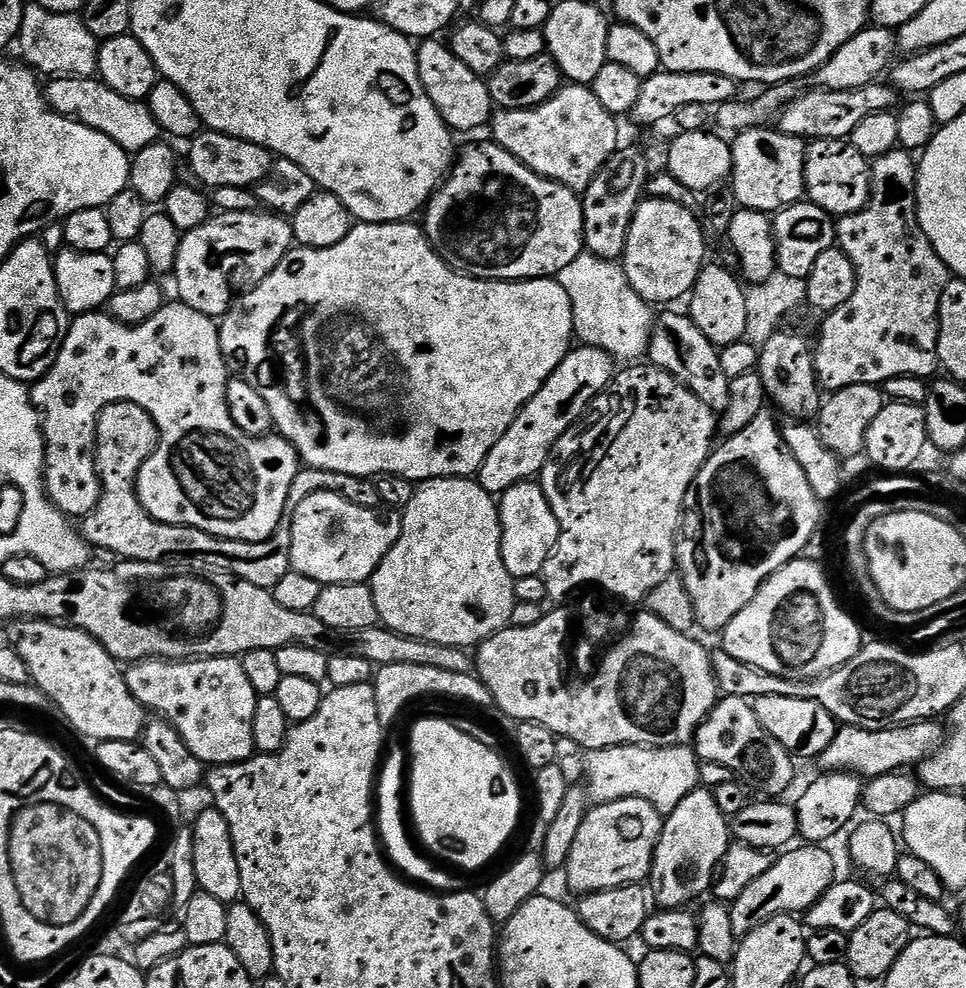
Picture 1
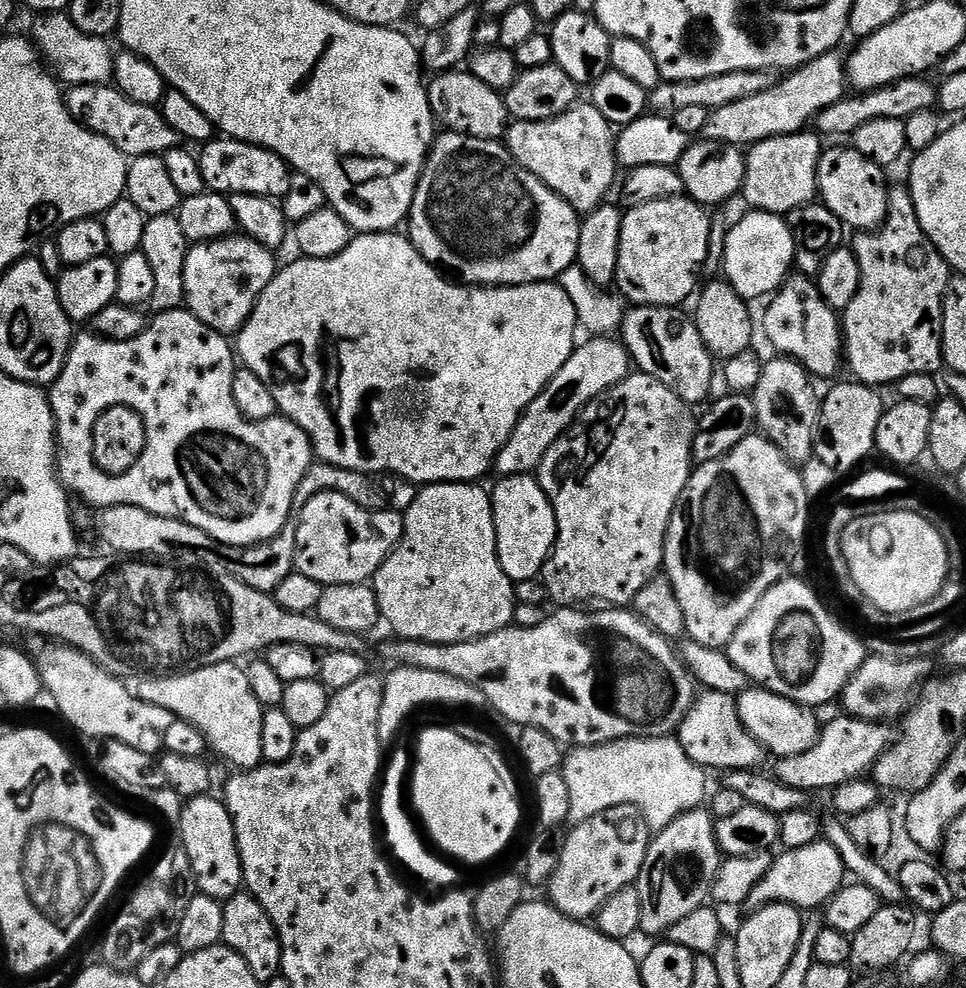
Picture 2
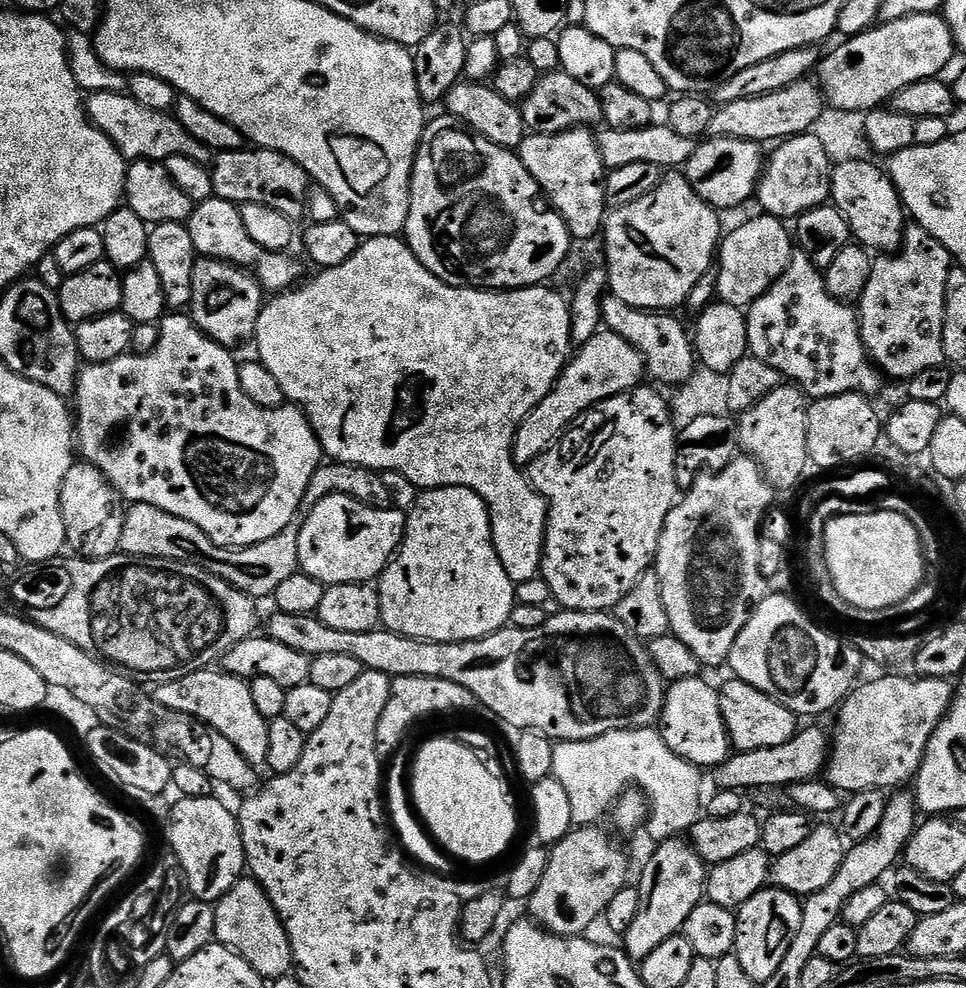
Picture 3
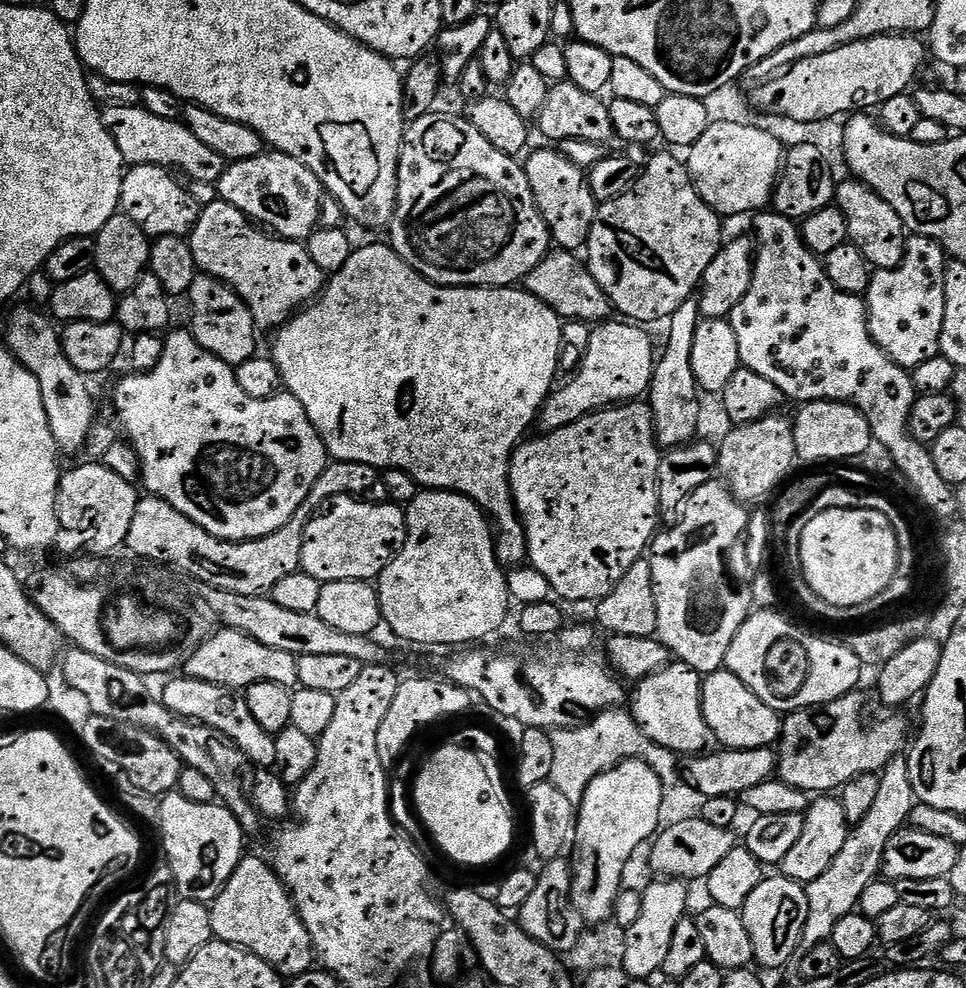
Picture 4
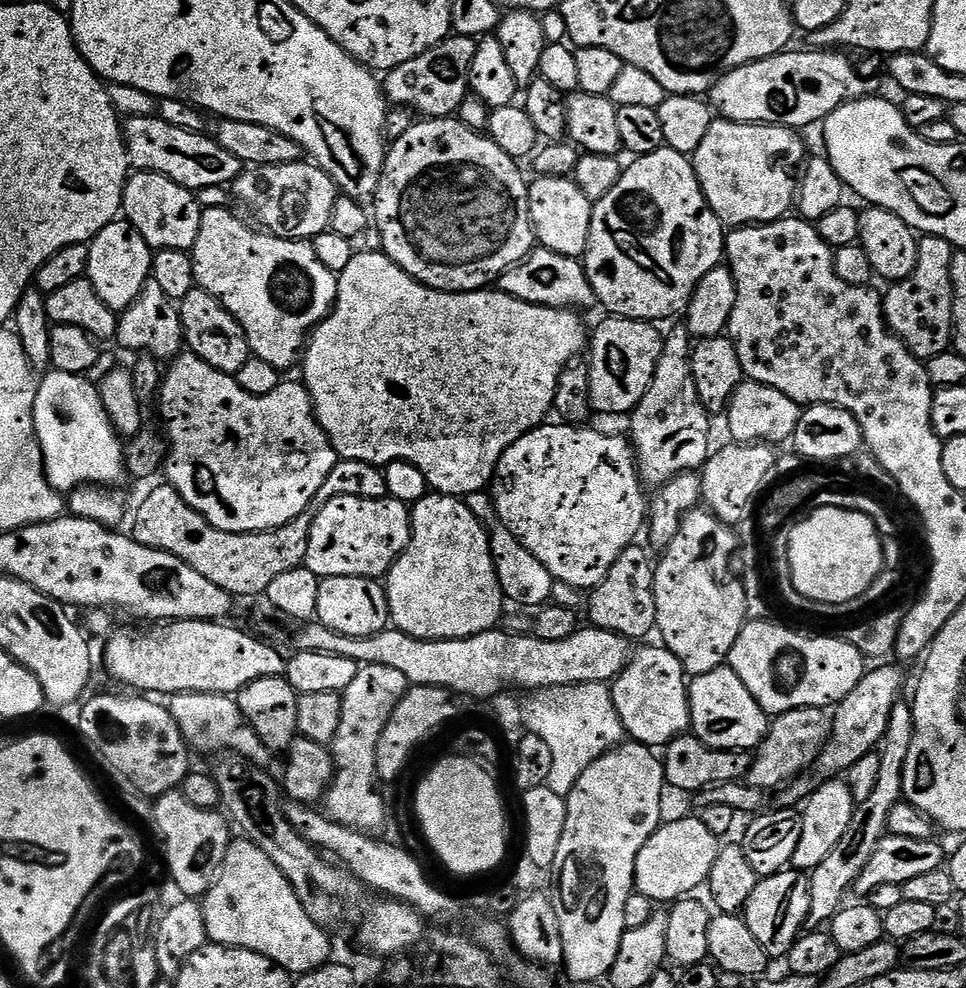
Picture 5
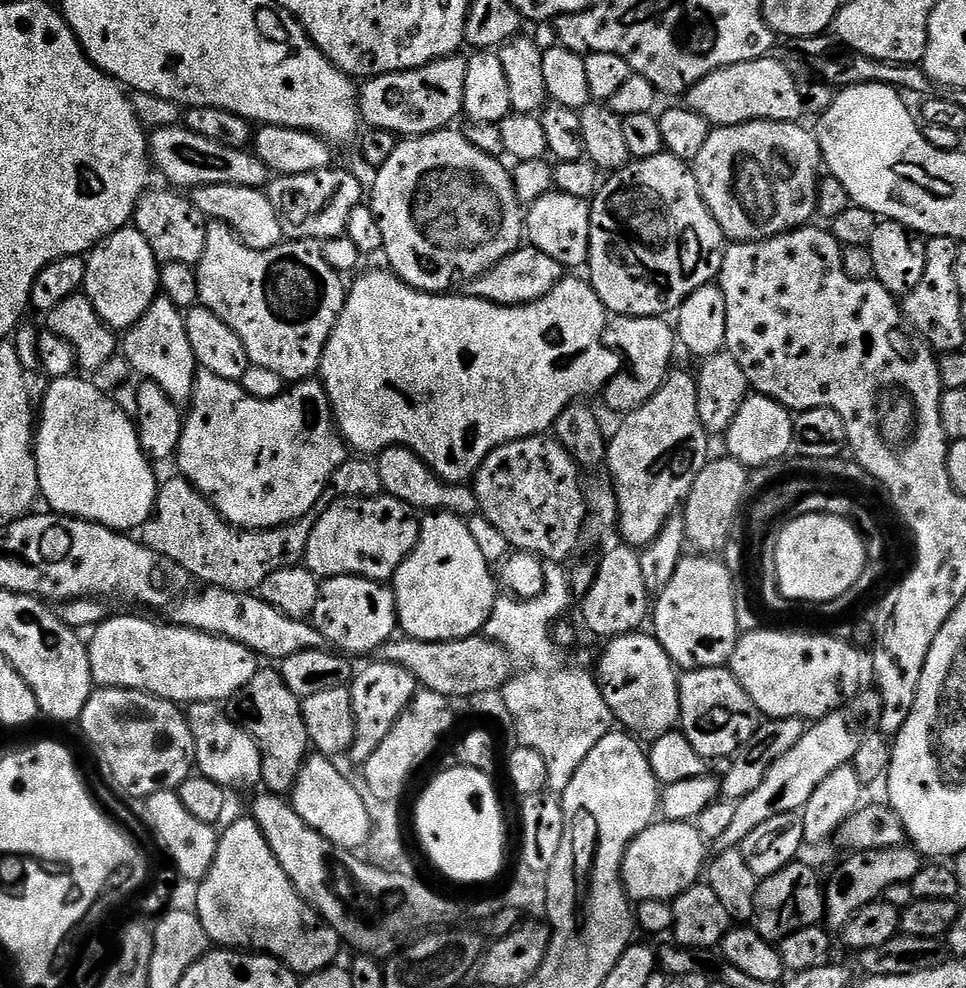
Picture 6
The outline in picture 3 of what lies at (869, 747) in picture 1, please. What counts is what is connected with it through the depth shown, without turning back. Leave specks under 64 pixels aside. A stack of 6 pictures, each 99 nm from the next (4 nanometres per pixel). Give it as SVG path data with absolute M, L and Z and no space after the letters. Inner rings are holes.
M801 727L788 744L766 746L766 750L749 752L733 751L726 762L714 770L717 789L725 788L750 794L755 790L784 790L790 784L803 780L817 779L825 771L826 761L830 755L830 736L820 728Z

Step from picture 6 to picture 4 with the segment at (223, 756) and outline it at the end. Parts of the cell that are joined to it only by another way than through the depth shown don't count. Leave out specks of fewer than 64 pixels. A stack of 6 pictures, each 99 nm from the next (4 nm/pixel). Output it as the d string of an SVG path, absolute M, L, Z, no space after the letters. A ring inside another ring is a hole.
M180 674L177 680L172 680L165 686L162 701L174 715L184 716L188 720L221 731L251 763L252 760L256 763L254 765L257 769L275 769L276 737L273 733L262 730L262 726L258 726L254 714L250 714L246 698L239 691Z

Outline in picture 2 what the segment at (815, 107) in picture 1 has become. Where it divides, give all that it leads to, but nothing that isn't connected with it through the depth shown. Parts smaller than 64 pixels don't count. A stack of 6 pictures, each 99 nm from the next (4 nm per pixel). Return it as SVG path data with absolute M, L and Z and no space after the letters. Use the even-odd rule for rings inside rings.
M911 76L882 86L873 92L845 95L843 100L834 102L834 106L826 106L826 110L817 114L814 128L824 138L827 136L850 138L854 134L854 130L858 130L858 126L862 126L866 122L874 122L874 118L898 118L905 121L914 114L933 111L937 104L937 85L935 83L932 85L924 76Z

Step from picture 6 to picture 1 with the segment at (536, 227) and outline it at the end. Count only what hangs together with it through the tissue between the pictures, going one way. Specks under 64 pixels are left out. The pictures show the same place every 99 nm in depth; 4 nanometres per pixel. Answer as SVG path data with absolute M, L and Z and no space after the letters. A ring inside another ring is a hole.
M569 83L556 92L554 98L547 100L542 106L530 110L500 110L493 115L490 121L491 139L505 148L518 162L547 180L558 182L566 186L571 192L583 194L590 182L594 182L596 174L603 170L604 165L617 155L621 147L620 128L617 117L611 116L598 98L594 98L591 87Z

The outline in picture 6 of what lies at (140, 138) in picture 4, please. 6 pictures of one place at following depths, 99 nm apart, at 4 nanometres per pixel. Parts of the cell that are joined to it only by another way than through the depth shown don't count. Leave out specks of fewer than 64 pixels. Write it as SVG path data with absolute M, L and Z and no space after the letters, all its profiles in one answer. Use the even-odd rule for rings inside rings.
M157 128L150 136L150 160L160 167L169 185L180 190L205 188L206 186L238 186L263 189L269 183L268 168L256 157L255 151L231 148L222 142L210 142L202 134L194 134L188 128Z

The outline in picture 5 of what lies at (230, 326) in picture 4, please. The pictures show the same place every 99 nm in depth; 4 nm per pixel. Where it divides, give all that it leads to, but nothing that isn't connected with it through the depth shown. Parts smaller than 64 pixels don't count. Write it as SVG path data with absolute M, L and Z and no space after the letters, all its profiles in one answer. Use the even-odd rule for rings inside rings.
M194 287L184 300L179 301L178 307L187 351L202 358L202 362L210 362L214 370L222 370L227 376L235 376L238 370L242 370L242 366L246 366L248 360L253 359L242 326L238 326L234 314L230 314L230 310L226 310L226 306L218 302L218 298L214 298L206 290Z

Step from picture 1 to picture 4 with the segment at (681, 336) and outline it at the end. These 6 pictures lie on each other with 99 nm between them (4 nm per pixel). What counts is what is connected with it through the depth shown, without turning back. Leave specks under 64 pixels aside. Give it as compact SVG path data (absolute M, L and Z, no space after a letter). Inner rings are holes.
M549 251L544 260L538 262L534 270L530 270L530 274L522 284L527 292L534 294L534 298L553 308L565 321L582 320L589 326L595 326L607 321L611 317L608 315L613 315L614 309L602 286L594 282L587 263L578 257L576 252Z

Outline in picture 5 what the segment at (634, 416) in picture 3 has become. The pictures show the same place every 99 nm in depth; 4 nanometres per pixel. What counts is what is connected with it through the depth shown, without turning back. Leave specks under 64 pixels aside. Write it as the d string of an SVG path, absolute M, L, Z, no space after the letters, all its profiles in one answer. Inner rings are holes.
M545 422L539 428L530 430L525 436L518 438L518 442L514 442L504 451L496 467L496 472L492 476L490 485L492 501L500 523L506 526L506 530L510 530L510 534L514 534L514 538L518 538L518 542L522 542L522 546L526 546L526 550L530 550L530 554L534 554L534 558L538 558L542 562L542 566L546 566L546 570L550 570L553 580L574 586L577 590L591 590L597 588L604 581L606 574L610 574L610 566L614 566L614 562L618 562L618 554L622 554L622 550L626 550L634 543L639 532L641 535L648 518L650 500L647 495L644 497L646 488L640 478L640 469L636 466L636 453L625 437L623 440L620 436L607 436L606 433L592 428L593 426L577 426L567 422L552 423Z

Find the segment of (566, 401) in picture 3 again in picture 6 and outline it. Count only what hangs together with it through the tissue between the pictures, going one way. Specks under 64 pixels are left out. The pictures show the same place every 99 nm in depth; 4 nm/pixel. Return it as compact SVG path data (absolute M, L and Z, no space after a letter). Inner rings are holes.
M613 315L604 326L604 344L616 353L622 361L622 367L616 371L614 378L609 380L602 389L602 397L619 414L633 412L635 408L642 407L655 392L664 385L670 369L673 367L672 355L678 348L678 336L672 333L672 328L668 325L667 319L659 316L618 316Z

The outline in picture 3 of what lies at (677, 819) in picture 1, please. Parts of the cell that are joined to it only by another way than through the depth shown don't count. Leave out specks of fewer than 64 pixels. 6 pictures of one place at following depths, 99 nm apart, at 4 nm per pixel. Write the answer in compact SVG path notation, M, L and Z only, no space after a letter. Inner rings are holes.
M687 839L665 840L655 847L656 853L645 862L640 872L638 914L622 934L623 947L636 962L654 954L666 938L677 935L686 918L690 918L690 910L700 905L706 896L708 868Z

